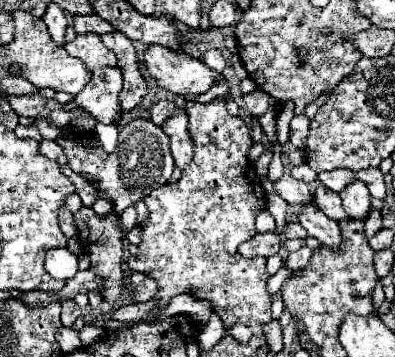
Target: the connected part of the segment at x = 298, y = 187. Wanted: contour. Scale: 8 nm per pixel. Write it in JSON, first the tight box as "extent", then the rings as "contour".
{"extent":[263,174,313,206],"contour":[[[283,174],[283,178],[277,180],[277,182],[273,182],[273,184],[271,184],[271,180],[263,180],[263,188],[269,194],[277,192],[291,206],[313,204],[313,194],[309,192],[309,186],[305,182],[299,182],[299,180],[291,178],[289,174]]]}

